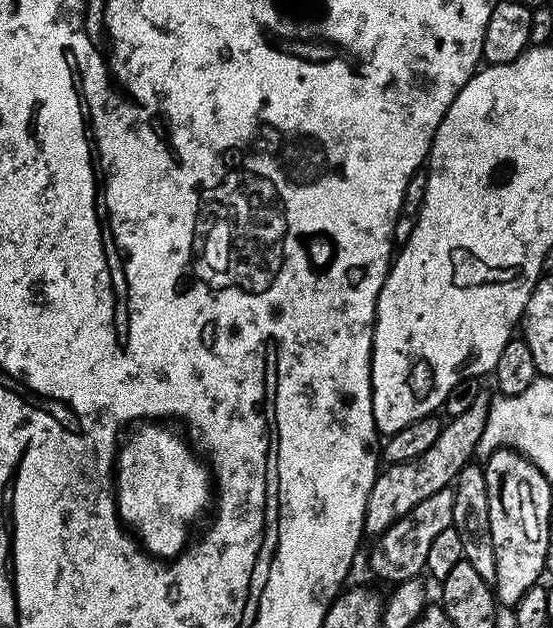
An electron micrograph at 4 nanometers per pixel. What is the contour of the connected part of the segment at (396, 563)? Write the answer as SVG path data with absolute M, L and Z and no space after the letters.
M454 486L432 493L421 501L421 505L409 509L405 517L393 521L385 533L381 533L374 540L371 547L371 571L379 579L384 579L390 585L398 585L410 579L419 579L424 574L429 557L429 548L433 540L441 532L451 527L453 521L453 501L455 500Z

